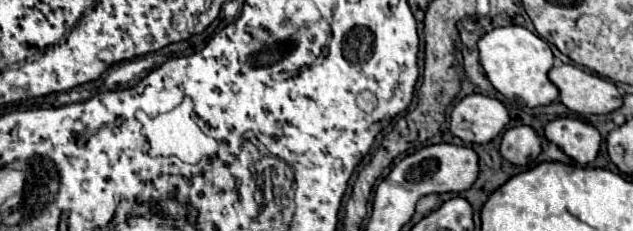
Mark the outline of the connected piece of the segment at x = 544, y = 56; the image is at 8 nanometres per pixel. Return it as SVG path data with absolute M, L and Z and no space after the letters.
M508 25L488 31L480 41L480 65L486 71L486 77L494 85L496 91L500 91L508 99L520 99L528 107L540 107L548 105L558 99L558 89L548 79L548 71L552 69L554 55L550 45L540 39L536 33L520 27L520 25Z

